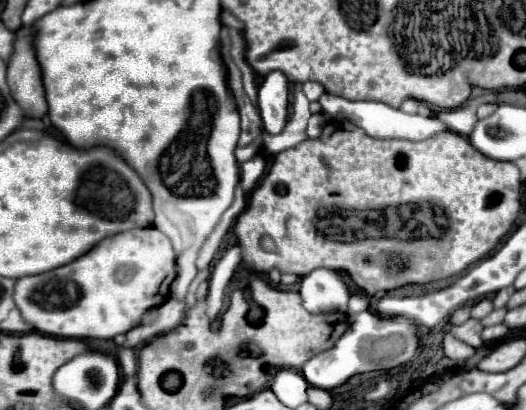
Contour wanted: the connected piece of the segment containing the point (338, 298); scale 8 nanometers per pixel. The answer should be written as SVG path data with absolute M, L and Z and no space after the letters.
M316 269L302 279L300 295L310 313L346 313L350 291L336 271Z

